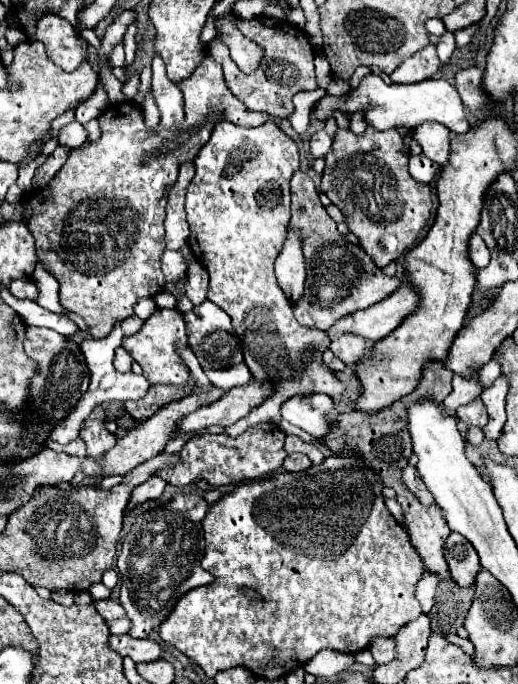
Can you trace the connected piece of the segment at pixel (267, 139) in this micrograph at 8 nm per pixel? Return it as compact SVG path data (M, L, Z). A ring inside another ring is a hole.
M222 121L218 127L214 127L210 141L200 149L194 165L196 175L192 179L192 187L188 187L186 193L186 213L190 223L188 247L210 273L208 299L232 317L232 327L242 339L244 363L248 365L252 377L272 385L272 395L268 395L266 401L254 407L254 411L250 411L244 419L228 427L226 433L230 437L238 437L252 425L280 423L280 407L294 395L324 393L332 399L340 399L346 391L346 385L322 361L328 335L318 329L302 327L294 319L292 303L278 287L274 275L274 261L282 249L290 225L290 179L300 165L296 143L274 121L266 121L262 129L246 129L230 121ZM308 349L314 349L314 353L310 355L310 361L302 361Z

